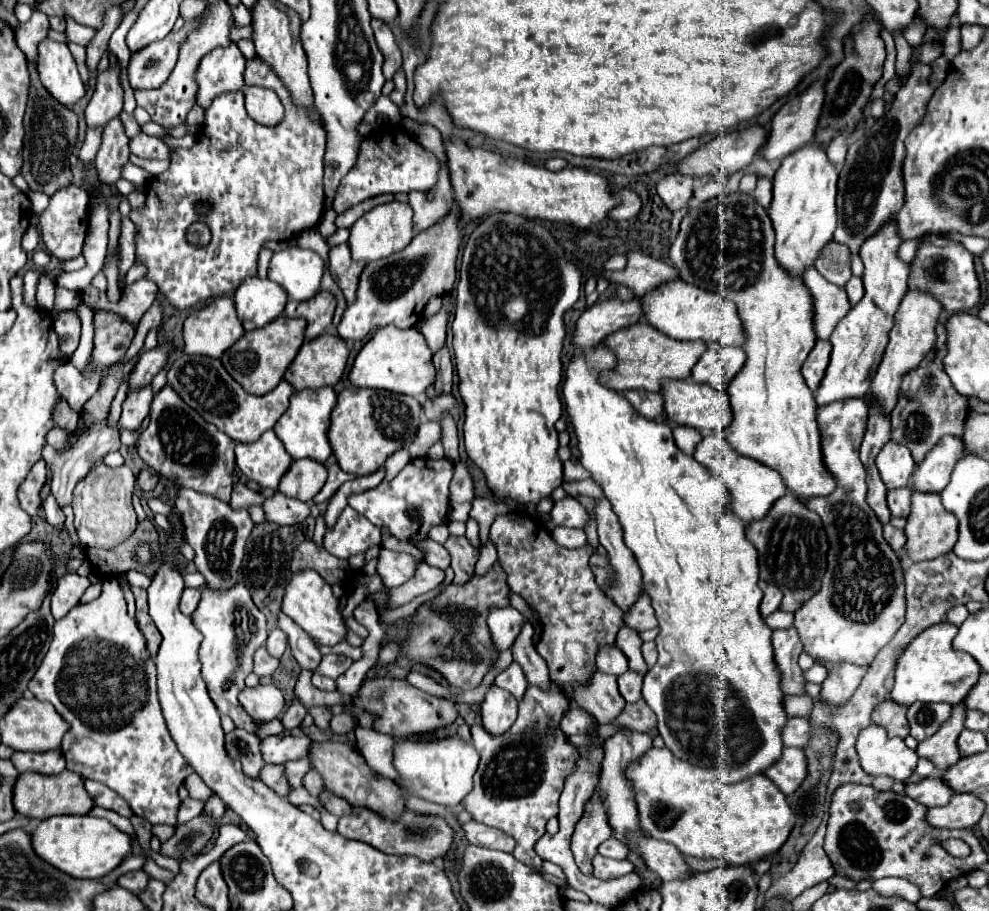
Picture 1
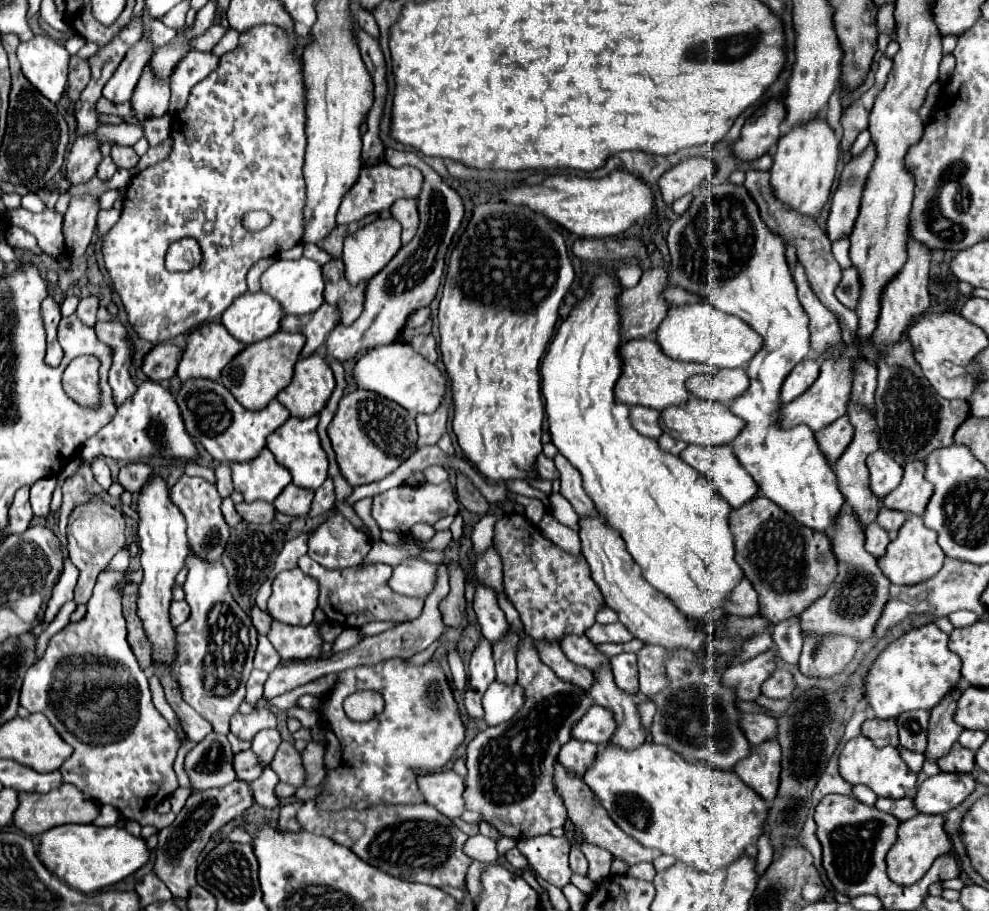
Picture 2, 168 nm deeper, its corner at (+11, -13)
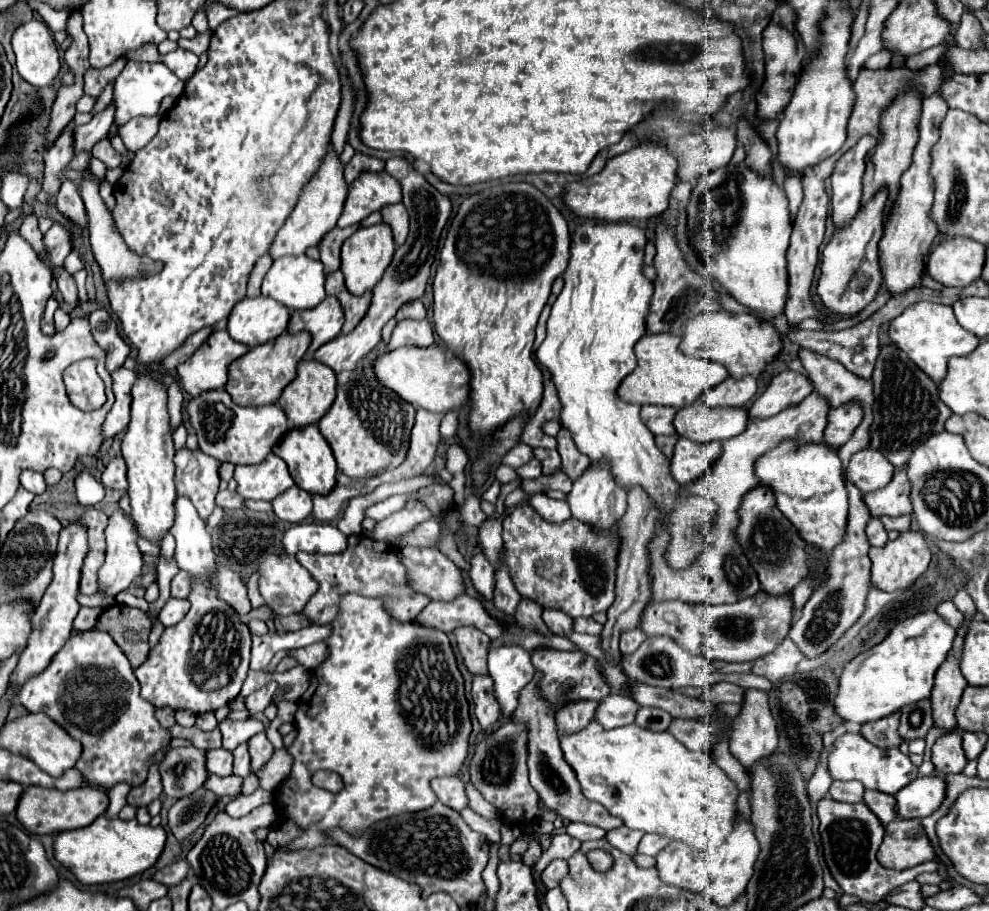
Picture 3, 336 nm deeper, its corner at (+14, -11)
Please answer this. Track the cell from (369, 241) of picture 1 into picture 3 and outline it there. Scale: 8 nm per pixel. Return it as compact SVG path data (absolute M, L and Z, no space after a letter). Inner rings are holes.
M380 222L380 224L374 224L370 228L358 228L342 244L342 266L340 266L340 270L344 274L348 292L354 296L362 296L366 290L372 290L380 282L388 264L392 262L394 250L396 250L396 244L392 240L392 230L388 224Z

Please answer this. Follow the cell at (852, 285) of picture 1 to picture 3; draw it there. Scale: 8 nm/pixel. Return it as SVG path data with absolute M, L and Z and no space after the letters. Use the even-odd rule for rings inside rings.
M880 188L872 200L862 204L856 212L856 216L842 228L838 228L832 236L832 240L824 246L822 252L822 274L818 278L816 294L822 302L822 306L828 312L840 314L840 316L854 316L860 310L864 310L878 294L882 286L882 268L880 268L880 256L878 256L878 242L882 238L884 228L884 206L888 200L888 190Z

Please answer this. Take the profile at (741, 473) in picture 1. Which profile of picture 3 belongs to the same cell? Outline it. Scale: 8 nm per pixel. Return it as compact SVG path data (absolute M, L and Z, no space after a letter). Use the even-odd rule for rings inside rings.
M680 436L674 446L674 456L670 460L670 472L680 484L694 482L694 478L700 478L714 464L714 458L718 458L720 452L720 442L700 444Z

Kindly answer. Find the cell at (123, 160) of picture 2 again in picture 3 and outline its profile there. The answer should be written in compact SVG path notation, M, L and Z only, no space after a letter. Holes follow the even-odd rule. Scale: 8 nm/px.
M104 138L102 142L98 142L98 144L94 146L92 154L94 154L94 158L102 160L108 168L116 168L116 166L120 166L120 162L122 162L122 154L118 154L118 152L110 146L110 140L108 140L108 138Z

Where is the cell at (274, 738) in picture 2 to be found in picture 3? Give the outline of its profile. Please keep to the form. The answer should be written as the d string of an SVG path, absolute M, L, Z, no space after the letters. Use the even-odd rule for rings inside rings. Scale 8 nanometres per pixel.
M246 744L238 746L234 752L234 764L232 764L232 774L234 776L240 776L240 778L246 778L250 774L250 756L246 754Z

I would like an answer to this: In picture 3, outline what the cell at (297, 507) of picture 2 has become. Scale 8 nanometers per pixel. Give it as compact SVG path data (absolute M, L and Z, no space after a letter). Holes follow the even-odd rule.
M292 486L286 494L280 494L278 498L272 500L272 510L280 520L298 524L298 522L302 522L304 518L310 516L312 500L308 504L306 502L306 490L300 490L298 486Z

